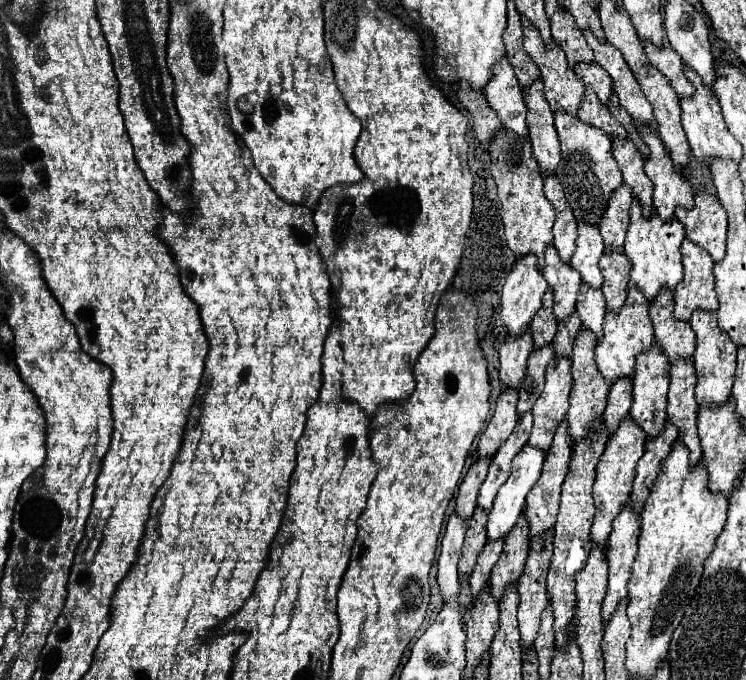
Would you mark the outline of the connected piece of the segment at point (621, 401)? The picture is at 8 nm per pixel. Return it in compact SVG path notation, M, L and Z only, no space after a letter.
M617 380L611 386L605 408L605 424L609 436L619 428L621 420L629 416L629 408L631 408L631 380Z

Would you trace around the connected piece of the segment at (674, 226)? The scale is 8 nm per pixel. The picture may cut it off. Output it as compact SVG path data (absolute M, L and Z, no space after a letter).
M637 200L631 204L631 222L625 238L625 256L631 262L631 272L629 272L629 284L627 288L637 288L643 292L643 296L651 302L663 288L669 288L675 292L679 280L683 278L683 264L681 264L681 242L685 240L685 228L671 218L669 222L659 220L657 214L651 218L643 218L641 206Z

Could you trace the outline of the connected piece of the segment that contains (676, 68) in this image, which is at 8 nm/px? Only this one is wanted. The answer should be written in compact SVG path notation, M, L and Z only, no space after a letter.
M645 42L645 54L647 54L647 60L669 80L669 84L673 86L675 94L683 100L687 96L693 96L693 86L691 82L685 78L685 72L683 72L683 62L681 58L677 56L677 52L673 52L671 48L657 48L649 42Z

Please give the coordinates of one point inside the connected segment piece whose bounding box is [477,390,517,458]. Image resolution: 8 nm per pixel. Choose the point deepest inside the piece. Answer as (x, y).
(504, 419)

